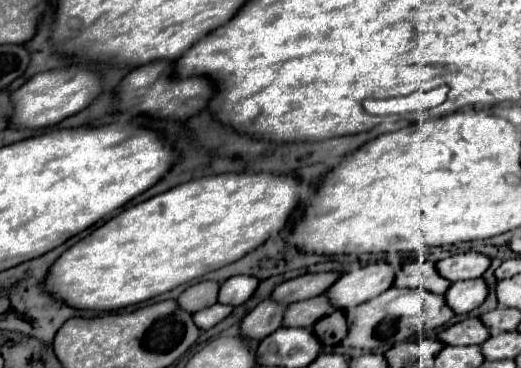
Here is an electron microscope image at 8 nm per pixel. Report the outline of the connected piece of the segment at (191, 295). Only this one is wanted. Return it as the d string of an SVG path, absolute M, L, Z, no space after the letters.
M200 282L200 284L194 284L194 286L186 288L176 302L178 302L178 306L182 306L182 310L194 314L202 308L208 308L208 306L216 304L218 288L220 288L218 282Z

